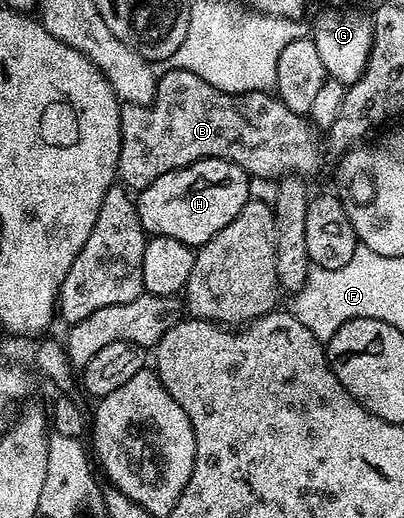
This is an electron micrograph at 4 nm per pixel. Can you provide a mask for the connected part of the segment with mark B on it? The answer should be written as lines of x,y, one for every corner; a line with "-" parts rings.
165,69
160,74
159,84
157,86
157,97
149,105
130,105
128,103
121,106
121,142
119,143
119,163
117,164
117,175
120,184
130,191
140,191
147,188
159,175
167,175
167,171
182,169
185,165
195,163
204,157
214,157
215,159
227,159
239,167
250,177
272,177
280,179
282,177
292,177
294,175
309,179
312,173
317,173
321,169
321,141
318,130
311,124
308,116
291,111
291,107
283,104
280,97
272,92
268,93
228,93
219,91
211,87
211,83
203,83
199,75
191,75
191,71
179,71
178,69

